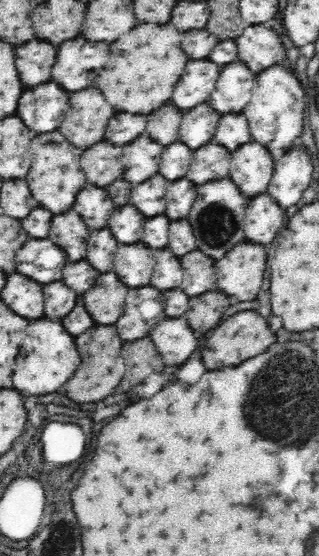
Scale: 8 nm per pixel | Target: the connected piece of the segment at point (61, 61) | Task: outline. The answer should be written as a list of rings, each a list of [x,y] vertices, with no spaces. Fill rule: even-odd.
[[[84,38],[68,40],[58,46],[58,60],[52,70],[52,80],[68,92],[78,92],[94,86],[100,70],[108,64],[110,44],[88,42]]]

